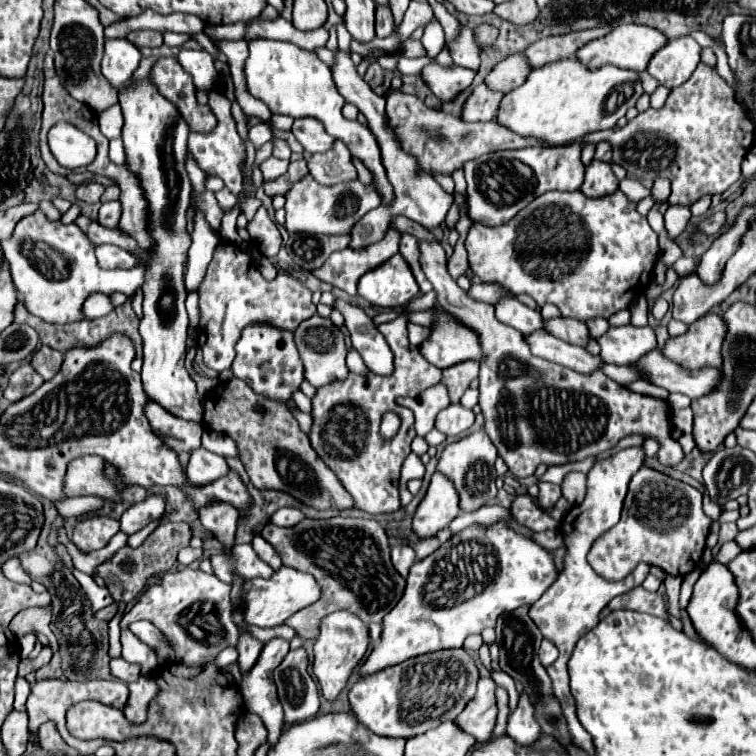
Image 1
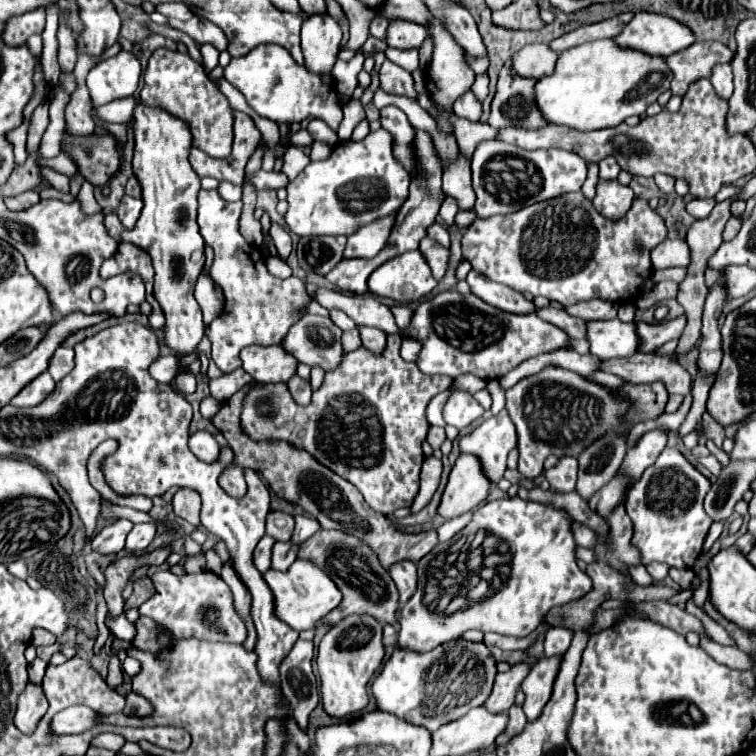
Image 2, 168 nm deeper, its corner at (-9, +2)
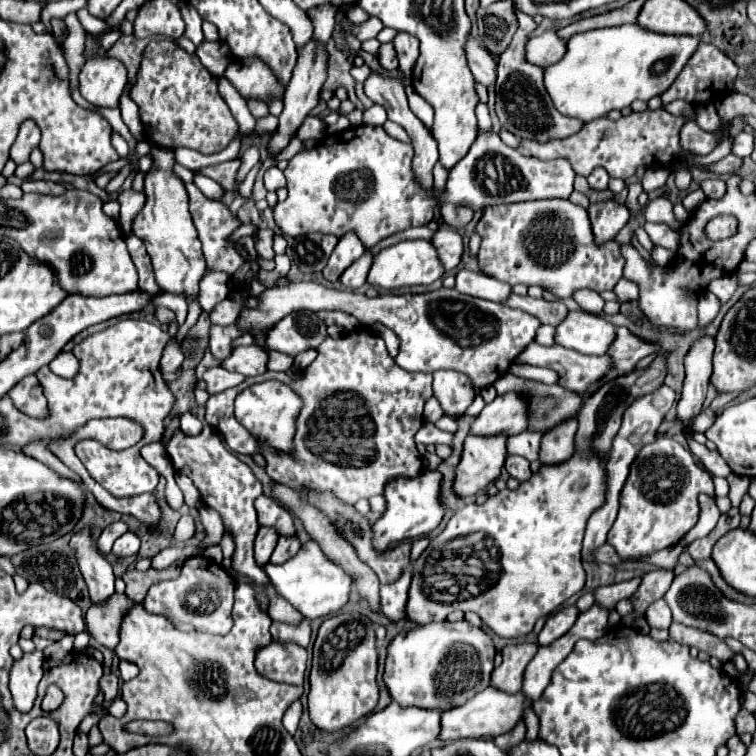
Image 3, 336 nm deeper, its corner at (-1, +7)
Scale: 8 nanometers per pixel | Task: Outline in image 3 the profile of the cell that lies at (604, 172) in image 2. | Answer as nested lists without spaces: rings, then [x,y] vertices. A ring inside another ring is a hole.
[[[596,168],[590,176],[588,176],[588,184],[592,186],[592,188],[596,188],[596,190],[604,190],[604,188],[608,188],[608,172],[604,170],[604,168]]]

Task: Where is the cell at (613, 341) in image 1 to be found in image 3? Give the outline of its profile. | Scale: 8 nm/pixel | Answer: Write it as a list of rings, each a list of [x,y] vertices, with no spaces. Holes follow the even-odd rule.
[[[574,310],[556,328],[556,344],[582,354],[606,354],[616,338],[616,326],[602,316]]]

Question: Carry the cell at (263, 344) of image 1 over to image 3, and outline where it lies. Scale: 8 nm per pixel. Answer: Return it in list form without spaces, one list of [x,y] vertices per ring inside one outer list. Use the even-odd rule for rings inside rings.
[[[238,346],[230,358],[222,364],[226,370],[240,372],[244,376],[260,376],[268,368],[268,352],[262,346]]]

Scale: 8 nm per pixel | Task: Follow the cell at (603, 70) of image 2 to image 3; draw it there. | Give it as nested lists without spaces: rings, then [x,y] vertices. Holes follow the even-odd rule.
[[[622,24],[616,28],[602,28],[576,34],[566,44],[566,54],[560,62],[548,66],[544,70],[544,86],[552,98],[554,108],[570,118],[578,118],[582,122],[592,122],[596,118],[608,116],[610,110],[622,110],[630,106],[634,100],[650,100],[652,96],[660,96],[670,88],[670,82],[678,76],[690,54],[694,54],[694,46],[698,46],[700,38],[690,36],[666,36],[642,30],[638,24]]]

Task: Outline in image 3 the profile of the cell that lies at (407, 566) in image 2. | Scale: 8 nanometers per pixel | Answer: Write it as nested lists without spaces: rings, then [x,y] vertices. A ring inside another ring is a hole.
[[[406,568],[402,572],[402,576],[398,578],[398,582],[392,584],[382,584],[380,586],[380,606],[382,612],[390,618],[390,620],[402,620],[404,618],[404,606],[406,606],[406,598],[408,598],[408,586],[410,586],[410,570]]]

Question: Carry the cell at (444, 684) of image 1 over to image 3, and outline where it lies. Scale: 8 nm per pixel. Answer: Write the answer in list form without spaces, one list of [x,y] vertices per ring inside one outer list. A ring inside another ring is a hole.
[[[436,622],[400,632],[388,646],[384,684],[392,702],[426,710],[450,710],[462,706],[474,694],[490,686],[496,648],[490,636],[470,622]]]

